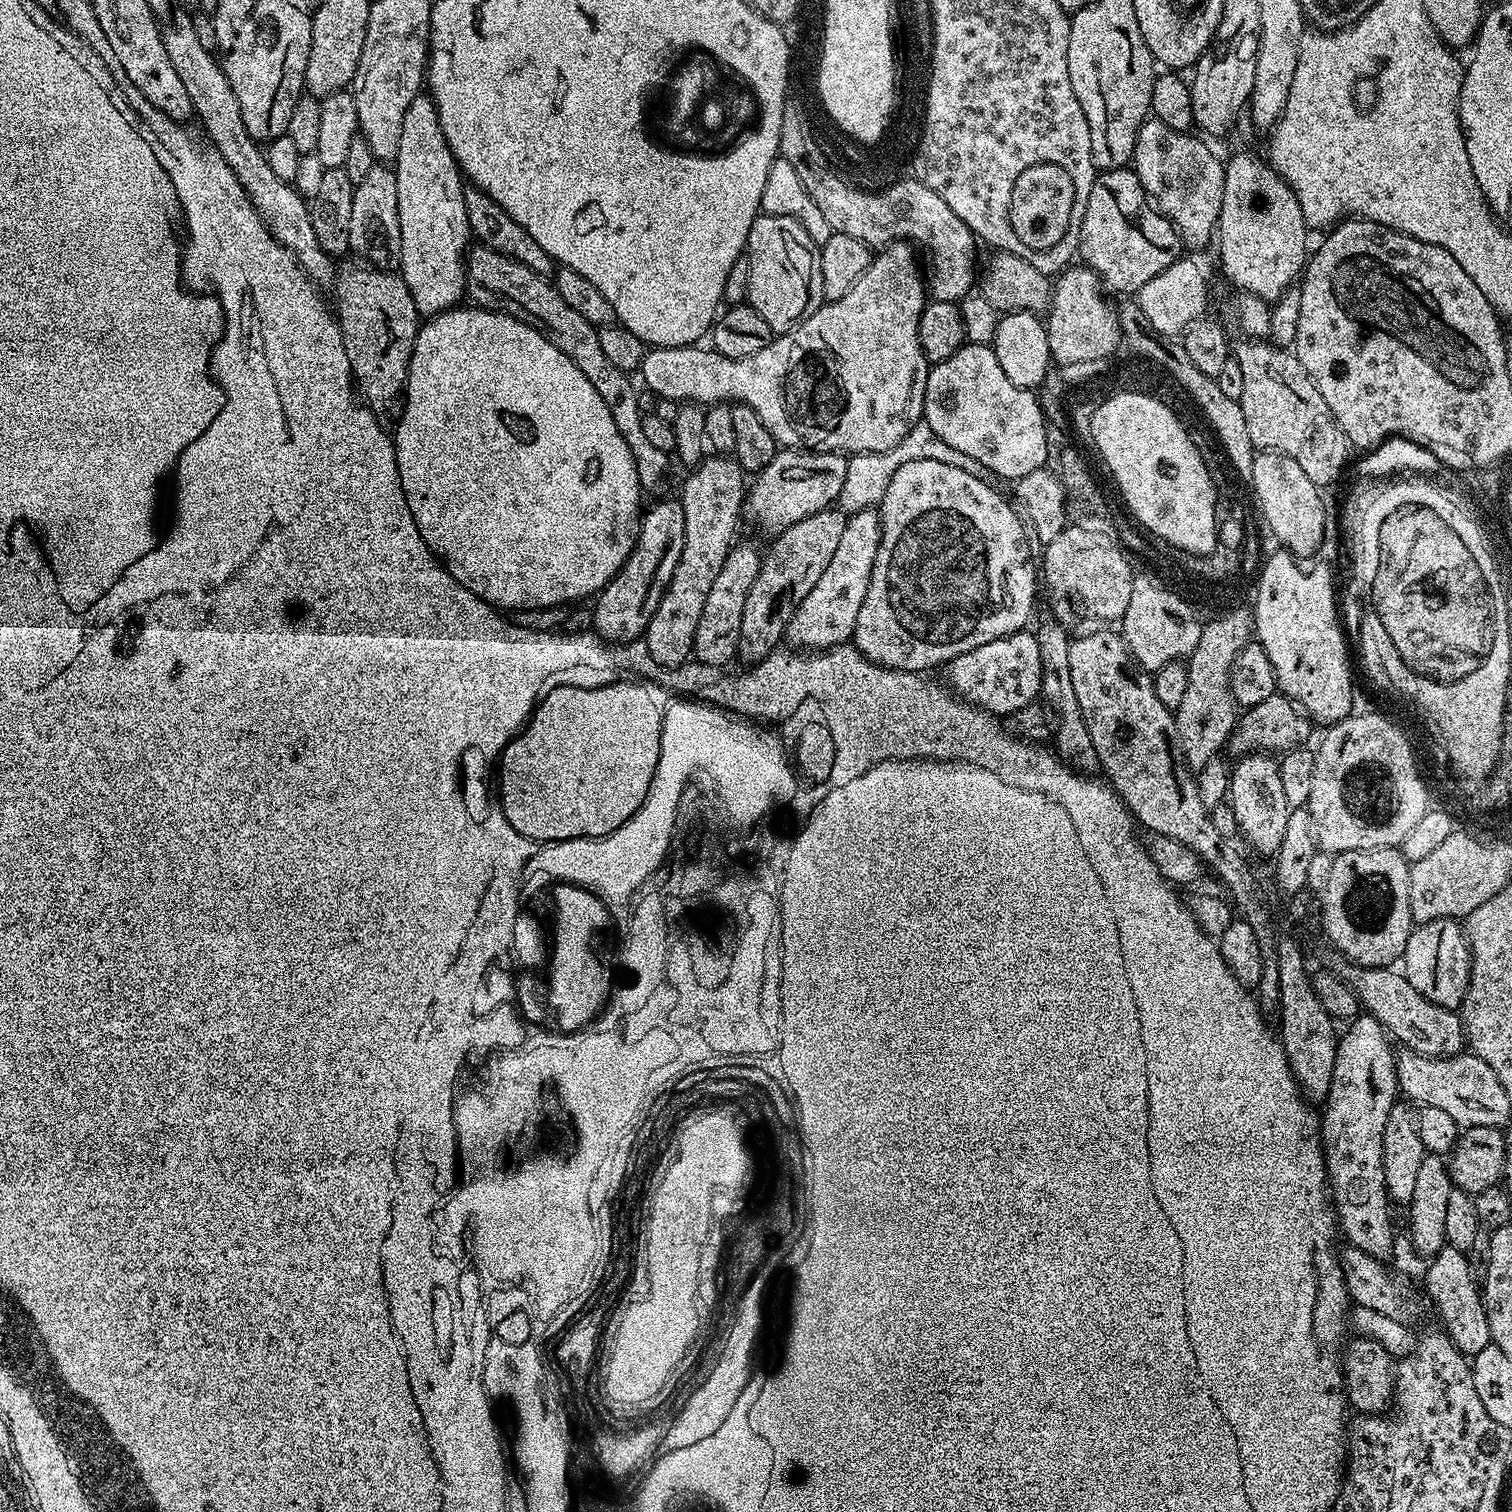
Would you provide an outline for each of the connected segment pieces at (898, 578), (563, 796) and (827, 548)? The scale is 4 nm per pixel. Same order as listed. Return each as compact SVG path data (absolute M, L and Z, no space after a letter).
M936 461L906 462L895 471L885 496L880 500L880 545L874 558L874 570L870 574L870 588L866 590L866 598L862 601L862 610L858 610L858 622L852 631L851 643L870 662L880 664L883 668L893 668L899 672L923 673L924 668L936 668L947 665L958 654L966 654L966 650L974 650L974 646L986 646L986 642L994 642L998 638L1006 638L1010 634L1021 631L1028 619L1031 621L1032 607L1036 604L1036 580L1038 584L1038 568L1032 565L1032 552L1028 549L1029 533L1021 513L1000 492L992 489L993 485L979 481L965 470L957 466L946 465Z
M632 678L598 688L601 692L560 688L560 692L542 698L533 708L527 724L499 757L498 804L506 824L508 820L509 826L525 841L548 835L608 836L636 813L650 790L658 766L664 725L664 708L656 697L657 689L651 683L637 682Z
M835 507L823 508L820 512L810 514L810 518L802 518L802 522L794 522L785 532L779 533L776 540L763 553L758 578L754 578L754 586L750 586L750 594L746 598L746 610L742 614L740 627L739 659L759 662L765 660L771 652L777 651L779 640L785 639L788 623L796 607L814 590L814 582L822 578L830 557L842 538L845 513Z

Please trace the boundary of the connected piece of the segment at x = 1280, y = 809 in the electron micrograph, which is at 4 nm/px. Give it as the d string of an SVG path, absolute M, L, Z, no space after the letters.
M1252 754L1241 760L1244 760L1241 764L1231 765L1227 795L1234 810L1239 835L1244 835L1245 842L1250 847L1257 848L1264 856L1270 855L1271 852L1279 853L1284 846L1290 813L1286 790L1282 790L1280 765L1268 754Z

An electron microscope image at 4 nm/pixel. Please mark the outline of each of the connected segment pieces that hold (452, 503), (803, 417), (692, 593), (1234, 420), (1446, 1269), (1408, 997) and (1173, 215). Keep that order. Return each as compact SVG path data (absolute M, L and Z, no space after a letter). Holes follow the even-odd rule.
M464 307L437 312L416 329L412 357L408 363L408 383L402 393L404 413L396 424L396 432L394 428L398 474L402 478L402 490L406 494L410 514L414 514L414 522L422 538L444 569L466 586L466 590L473 592L477 600L484 600L497 609L571 605L572 600L580 600L583 596L595 597L619 574L636 544L636 533L640 531L642 489L630 446L626 446L622 434L618 434L618 426L614 426L614 418L610 418L606 402L602 402L598 390L590 386L586 374L582 374L572 359L562 354L562 350L558 350L558 346L554 346L554 342L550 342L535 323L508 310Z
M893 242L883 250L877 251L873 255L871 264L858 278L858 282L854 282L852 289L846 294L842 294L842 298L821 304L820 309L814 314L810 314L810 318L806 318L798 327L792 328L789 332L779 333L765 348L758 350L758 354L750 354L750 358L741 360L726 358L721 352L708 346L705 348L700 348L701 346L649 347L645 351L644 359L638 369L639 375L644 375L643 387L652 391L661 400L695 402L700 406L725 402L750 406L750 410L754 410L754 414L758 414L758 418L762 418L762 426L766 426L766 430L770 430L770 434L774 434L776 443L781 449L794 448L810 452L839 452L841 454L889 452L892 447L898 446L906 438L911 428L919 423L924 415L924 391L930 365L920 345L918 326L926 303L926 280L922 275L921 265L920 268L916 265L915 255L917 256L917 253L914 251L913 245L908 242Z
M705 455L689 472L692 473L684 489L678 493L686 518L682 558L678 558L674 578L670 578L670 586L664 589L662 602L642 637L654 661L663 668L679 669L692 656L694 634L698 630L698 618L702 618L702 606L706 606L706 594L710 594L710 586L714 586L714 578L718 578L718 570L726 562L728 549L737 539L736 515L741 515L746 499L746 473L731 455Z
M1139 303L1119 305L1118 315L1120 317L1120 335L1123 343L1128 344L1128 348L1133 352L1133 357L1147 362L1149 365L1157 364L1164 372L1172 375L1172 380L1200 407L1200 412L1204 415L1207 427L1213 436L1219 440L1219 448L1224 454L1225 460L1230 465L1231 471L1237 476L1244 478L1251 477L1254 458L1257 448L1250 442L1250 434L1246 427L1246 417L1242 414L1240 401L1229 398L1222 389L1218 387L1215 376L1202 374L1194 362L1190 359L1190 354L1186 354L1183 343L1169 342L1160 335L1158 330L1146 322L1146 314L1142 314ZM1152 363L1152 364L1151 364ZM1236 472L1237 474L1236 474Z
M1443 1247L1435 1256L1427 1261L1428 1273L1424 1276L1424 1288L1428 1291L1428 1296L1432 1299L1432 1304L1436 1307L1436 1312L1440 1315L1443 1331L1448 1335L1452 1343L1456 1345L1459 1352L1471 1358L1478 1354L1478 1350L1486 1350L1486 1346L1492 1343L1490 1338L1490 1322L1486 1322L1486 1310L1484 1309L1484 1297L1481 1285L1471 1273L1470 1262L1465 1253L1457 1248Z
M1328 946L1318 958L1319 967L1347 985L1356 996L1357 1003L1375 1017L1397 1043L1402 1042L1400 1044L1405 1049L1437 1057L1455 1056L1465 1049L1464 1025L1459 1015L1453 1009L1440 1007L1424 998L1401 971L1389 967L1358 966L1337 949Z
M1155 118L1145 119L1144 124L1138 130L1138 138L1134 146L1134 154L1131 163L1138 174L1138 178L1144 187L1144 195L1154 205L1156 211L1162 213L1166 219L1176 227L1180 239L1185 245L1192 248L1200 248L1208 239L1213 239L1217 231L1216 223L1222 210L1222 186L1224 185L1225 161L1219 160L1206 145L1199 135L1192 136L1188 132L1170 130L1162 122Z

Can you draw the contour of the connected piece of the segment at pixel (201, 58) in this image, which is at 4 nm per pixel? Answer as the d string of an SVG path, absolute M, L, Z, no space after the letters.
M180 16L169 28L165 27L163 29L162 35L166 46L166 54L170 54L170 63L174 66L178 78L182 78L182 86L186 86L186 94L190 94L195 119L197 121L200 119L205 134L216 143L216 148L220 151L217 152L219 159L224 160L226 166L230 166L230 170L234 170L234 174L246 190L250 202L257 208L260 217L264 219L265 224L271 230L272 237L279 240L295 256L301 268L312 277L313 281L321 282L320 280L328 279L328 281L331 281L334 276L334 268L332 272L334 260L333 257L325 254L322 246L318 246L318 238L314 234L314 226L312 225L309 201L303 198L289 181L278 178L278 174L274 174L274 170L270 170L267 155L262 151L261 145L250 138L250 134L246 130L246 122L242 122L242 110L238 106L238 98L234 98L234 90L230 86L226 74L220 68L219 59L198 42L193 21L189 17Z

